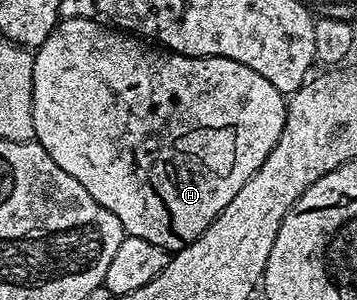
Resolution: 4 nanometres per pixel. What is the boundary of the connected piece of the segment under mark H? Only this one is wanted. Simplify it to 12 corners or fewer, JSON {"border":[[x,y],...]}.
{"border":[[93,18],[35,51],[34,141],[184,250],[265,164],[261,72]]}

